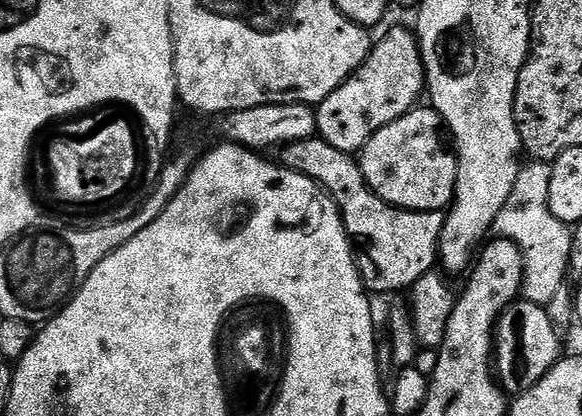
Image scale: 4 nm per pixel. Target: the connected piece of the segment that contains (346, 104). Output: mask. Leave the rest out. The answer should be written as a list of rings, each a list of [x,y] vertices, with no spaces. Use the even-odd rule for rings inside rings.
[[[396,27],[389,35],[377,38],[363,66],[315,108],[319,138],[334,145],[334,149],[359,153],[378,129],[390,125],[390,121],[398,121],[398,117],[413,110],[421,102],[425,91],[420,41],[411,30],[403,31]]]

